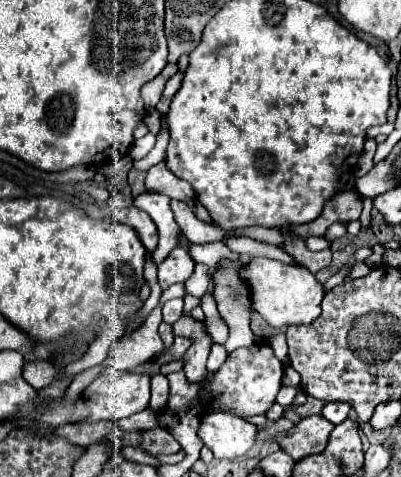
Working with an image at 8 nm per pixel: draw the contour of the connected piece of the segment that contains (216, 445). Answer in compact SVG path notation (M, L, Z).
M212 412L210 416L202 416L198 434L202 436L202 444L212 450L214 458L232 460L244 456L252 448L256 426L226 412Z

